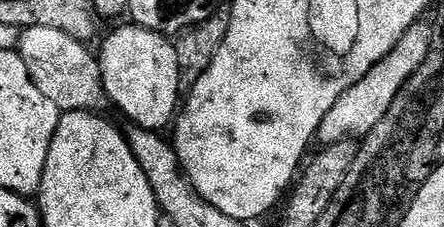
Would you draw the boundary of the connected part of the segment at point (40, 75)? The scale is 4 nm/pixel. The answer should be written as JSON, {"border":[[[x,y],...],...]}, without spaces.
{"border":[[[28,26],[22,31],[17,52],[23,58],[25,68],[29,68],[29,76],[41,93],[49,96],[60,111],[89,110],[98,111],[99,105],[105,102],[103,92],[103,73],[99,70],[99,59],[94,53],[87,51],[84,43],[78,42],[65,32],[57,32],[57,28],[48,26]]]}

